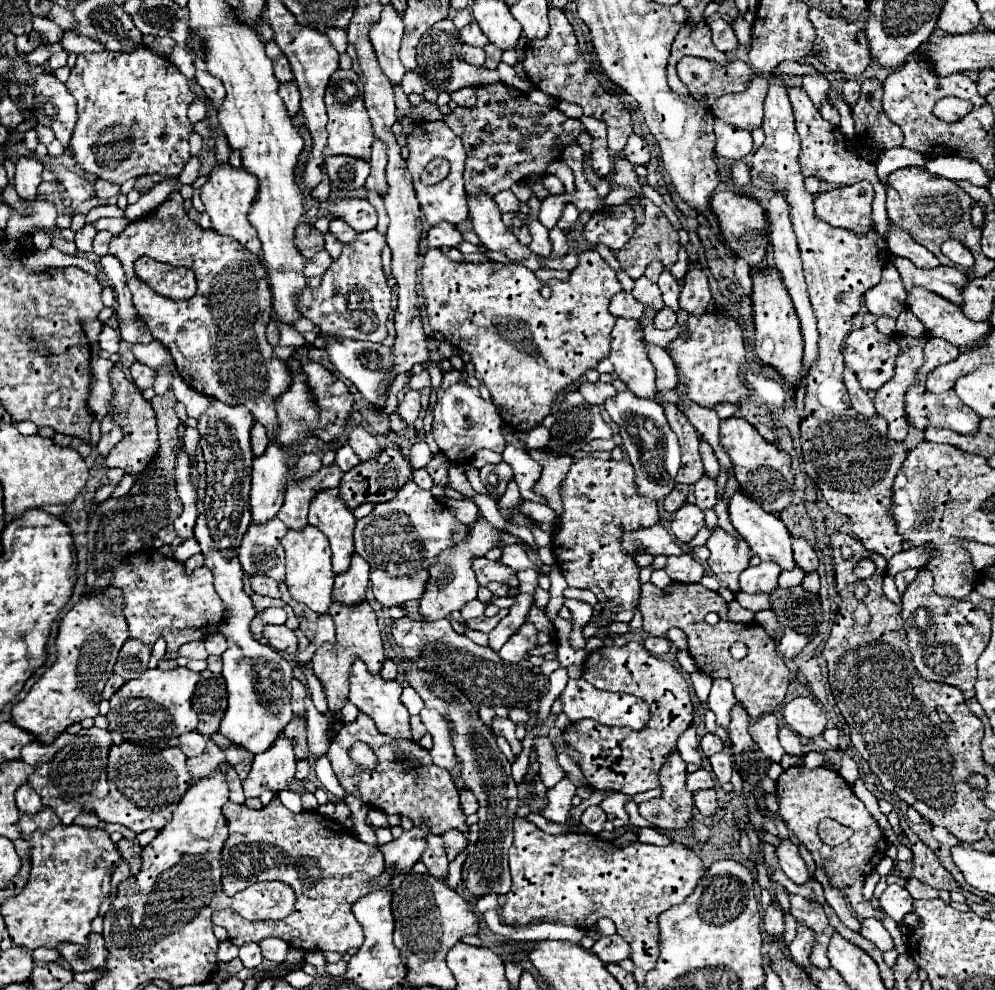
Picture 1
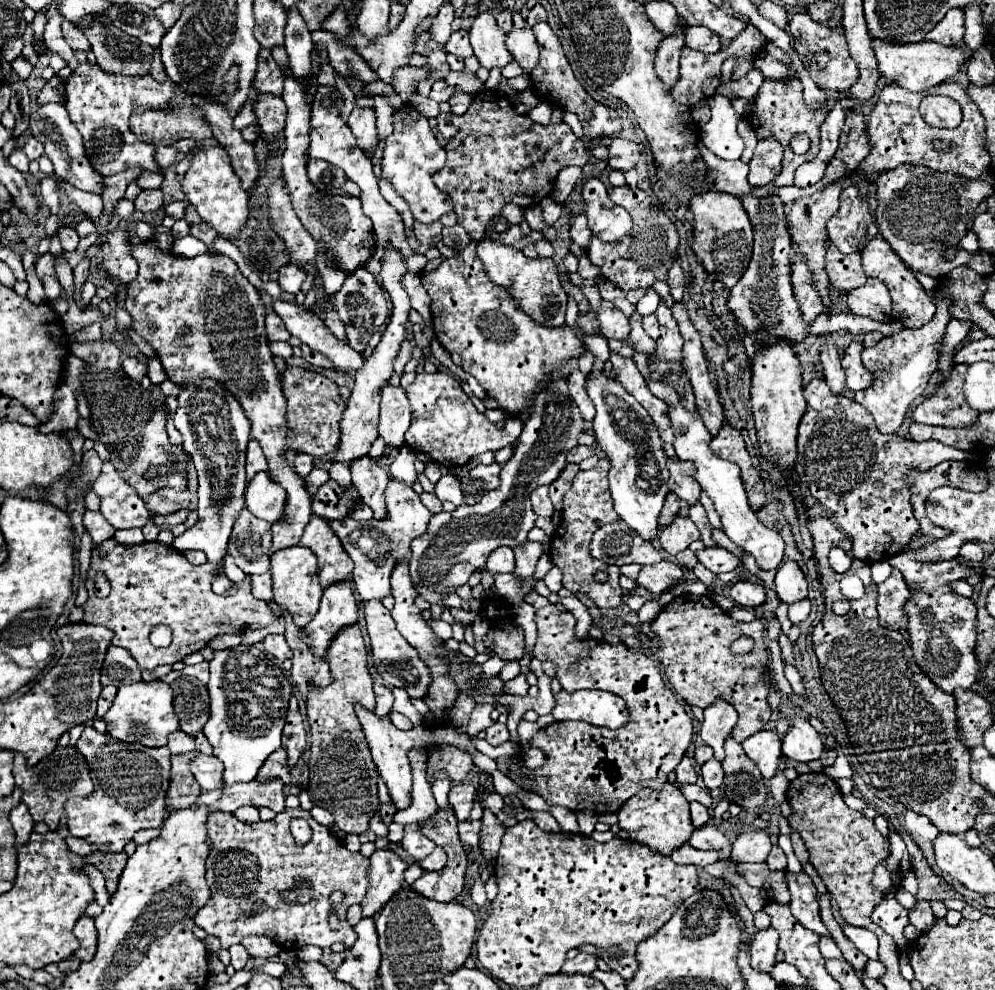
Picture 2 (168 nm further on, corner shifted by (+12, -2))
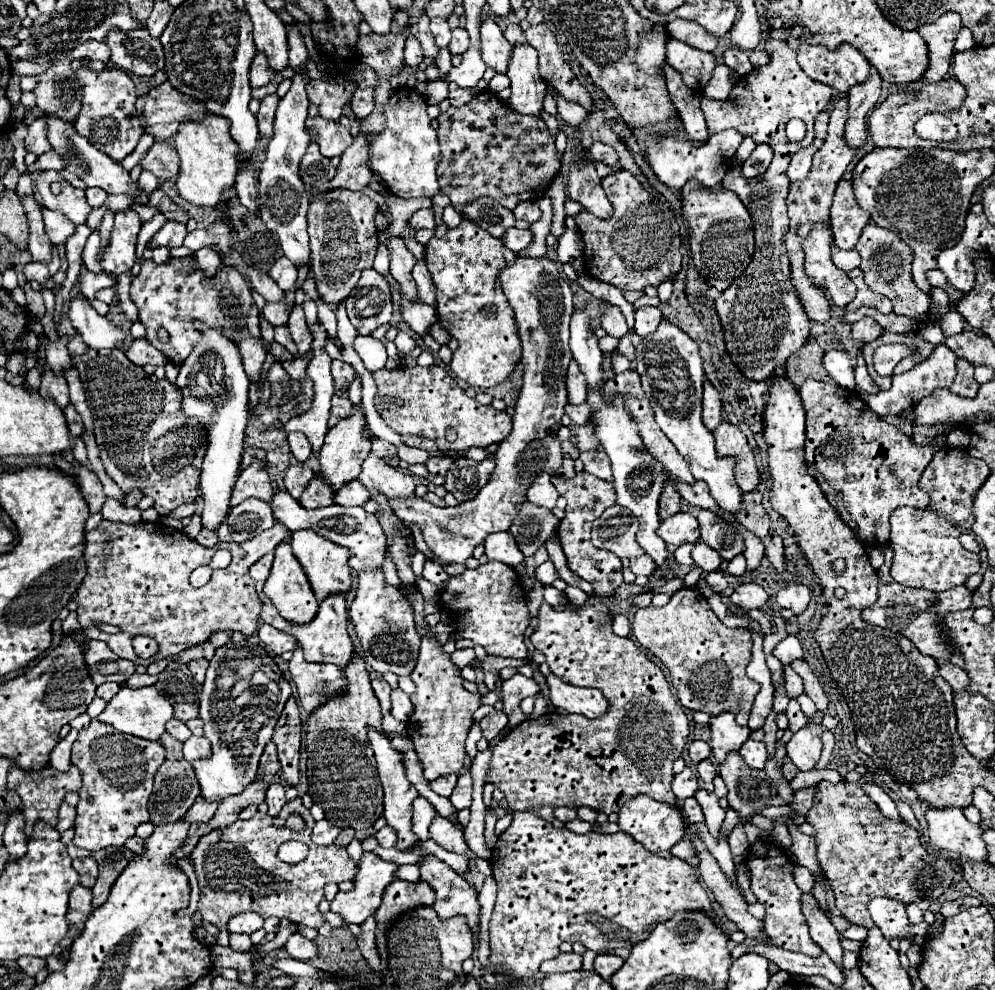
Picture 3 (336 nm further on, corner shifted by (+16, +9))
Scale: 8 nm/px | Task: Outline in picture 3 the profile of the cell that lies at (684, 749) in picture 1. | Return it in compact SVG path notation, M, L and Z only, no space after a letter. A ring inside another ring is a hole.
M688 766L680 774L676 774L672 780L672 792L676 794L678 800L694 796L696 788L698 788L698 778L694 776L694 772Z

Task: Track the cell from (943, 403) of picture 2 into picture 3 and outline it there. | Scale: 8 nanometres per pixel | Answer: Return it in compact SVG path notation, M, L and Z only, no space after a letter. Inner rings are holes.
M958 358L958 376L950 386L952 394L974 398L978 392L978 382L974 380L974 364L968 364L968 360Z

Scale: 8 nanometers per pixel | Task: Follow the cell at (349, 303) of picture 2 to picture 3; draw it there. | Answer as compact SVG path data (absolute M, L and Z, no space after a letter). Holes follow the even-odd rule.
M374 268L364 270L358 280L358 286L352 290L352 296L348 296L348 300L346 300L346 312L358 334L372 334L382 324L388 324L390 316L392 316L390 282L382 274L378 274Z

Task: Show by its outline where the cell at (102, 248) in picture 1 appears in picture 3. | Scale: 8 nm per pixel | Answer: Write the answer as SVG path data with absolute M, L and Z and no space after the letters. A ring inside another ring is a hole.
M76 294L70 302L68 318L76 332L82 334L90 348L116 348L122 344L124 334L110 320L100 316L88 302L84 294Z

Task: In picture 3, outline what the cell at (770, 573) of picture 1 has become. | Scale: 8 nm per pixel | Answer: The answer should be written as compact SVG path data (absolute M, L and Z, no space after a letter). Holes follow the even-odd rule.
M742 582L734 588L730 602L732 606L740 606L744 610L752 610L752 608L762 608L768 600L768 594L762 586L758 586L756 582Z

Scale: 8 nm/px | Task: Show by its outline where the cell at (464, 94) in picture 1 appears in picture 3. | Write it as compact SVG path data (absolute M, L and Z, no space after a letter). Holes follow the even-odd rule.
M456 84L450 86L450 94L448 94L448 100L452 106L464 106L466 102L470 102L472 98L476 96L476 88L458 88Z

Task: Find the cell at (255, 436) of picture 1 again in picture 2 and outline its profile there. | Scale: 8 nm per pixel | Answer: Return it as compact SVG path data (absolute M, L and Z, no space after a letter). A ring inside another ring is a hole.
M250 441L248 445L248 459L246 459L246 479L250 481L258 471L268 471L268 463L264 459L264 453L260 451L260 445L256 441Z

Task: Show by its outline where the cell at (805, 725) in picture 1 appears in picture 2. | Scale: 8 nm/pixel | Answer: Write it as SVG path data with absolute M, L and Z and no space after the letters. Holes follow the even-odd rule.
M794 717L790 731L782 739L782 753L792 761L808 763L820 759L822 749L824 749L824 741L820 733L808 723L808 719Z

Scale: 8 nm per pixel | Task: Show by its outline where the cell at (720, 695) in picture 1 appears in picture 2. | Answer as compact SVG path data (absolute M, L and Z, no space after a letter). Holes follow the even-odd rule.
M716 701L712 707L706 707L704 711L704 723L702 723L702 731L700 737L706 745L710 745L714 749L714 757L718 761L724 759L724 741L730 737L732 729L736 727L738 721L738 713L730 703L724 701Z

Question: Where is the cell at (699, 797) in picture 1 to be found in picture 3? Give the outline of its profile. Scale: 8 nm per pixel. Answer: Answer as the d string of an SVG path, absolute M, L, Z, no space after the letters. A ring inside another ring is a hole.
M688 798L682 802L682 810L688 818L688 822L704 822L704 814L702 814L702 808L700 804L696 802L696 798Z

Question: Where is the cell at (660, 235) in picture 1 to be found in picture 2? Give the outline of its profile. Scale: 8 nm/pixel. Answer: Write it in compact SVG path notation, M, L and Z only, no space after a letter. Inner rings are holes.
M628 185L612 187L612 189L608 189L608 195L616 205L622 205L630 213L630 217L634 221L632 231L630 231L632 243L604 243L596 236L592 236L588 249L586 249L588 259L596 267L600 267L602 277L606 277L614 285L618 285L622 291L630 291L630 289L638 289L638 287L648 289L656 281L666 281L672 263L678 259L676 225L666 217L664 211L660 211L652 203L648 193L638 187L634 187L634 189Z

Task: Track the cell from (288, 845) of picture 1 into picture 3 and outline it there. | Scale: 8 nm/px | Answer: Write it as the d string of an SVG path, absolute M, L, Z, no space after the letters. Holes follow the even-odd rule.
M294 798L284 804L276 820L258 812L250 820L236 820L228 828L216 828L204 834L204 838L200 838L190 854L200 884L198 912L202 914L202 918L214 924L218 930L224 930L228 926L228 920L240 912L256 912L262 918L276 916L286 918L296 926L320 928L326 922L318 910L318 904L324 898L326 882L338 884L344 880L354 880L358 866L348 856L344 846L316 846L310 840L312 828L314 818L310 810L302 804L300 798ZM290 812L298 812L304 816L304 832L292 832L284 826ZM290 840L300 840L310 846L306 860L298 864L286 864L276 856L278 846Z

